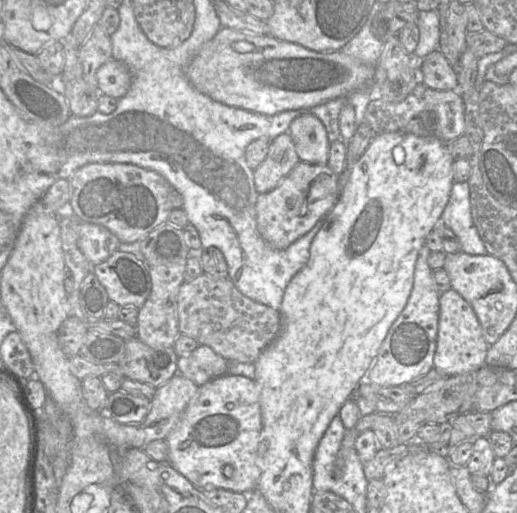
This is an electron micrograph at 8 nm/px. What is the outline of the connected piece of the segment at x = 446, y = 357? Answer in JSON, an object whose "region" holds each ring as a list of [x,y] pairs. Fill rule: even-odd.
{"region":[[[455,290],[442,292],[439,298],[440,312],[434,367],[445,377],[477,372],[485,366],[489,349],[481,324],[472,306]]]}

